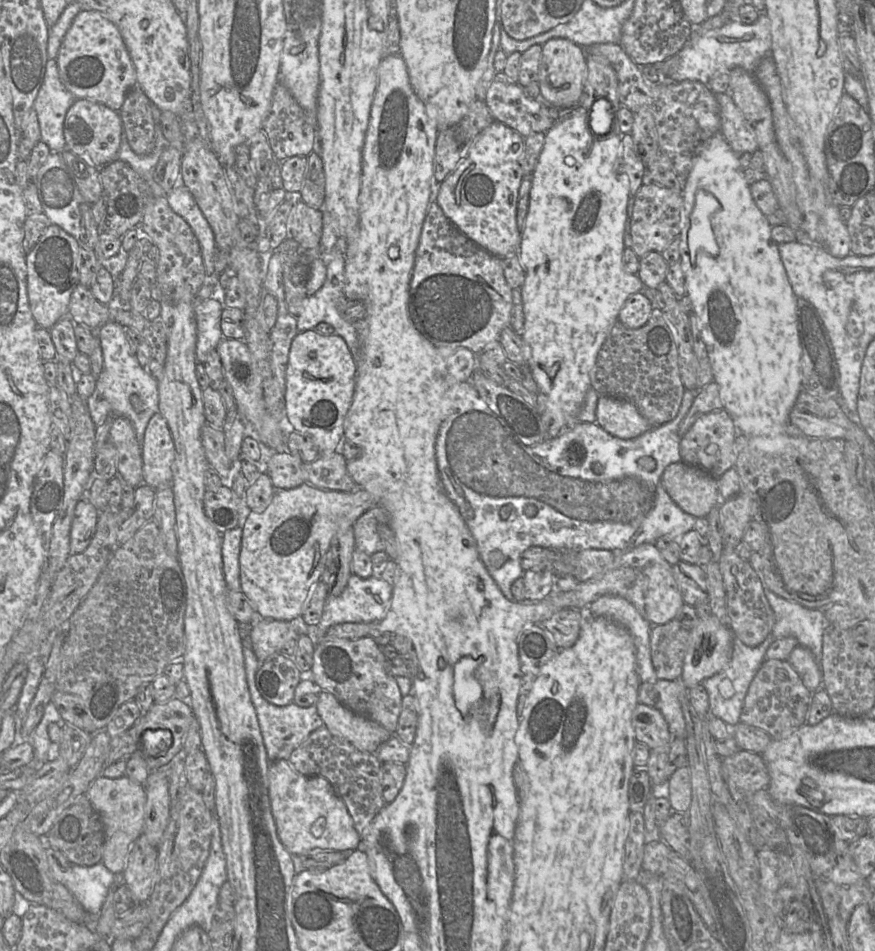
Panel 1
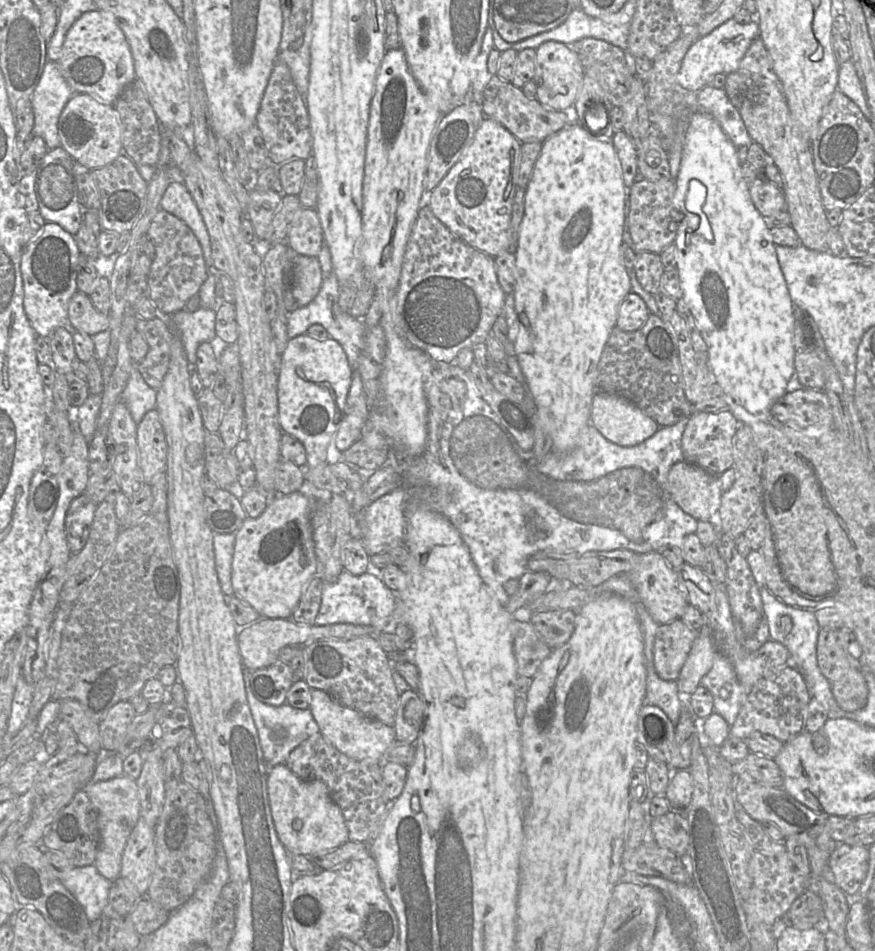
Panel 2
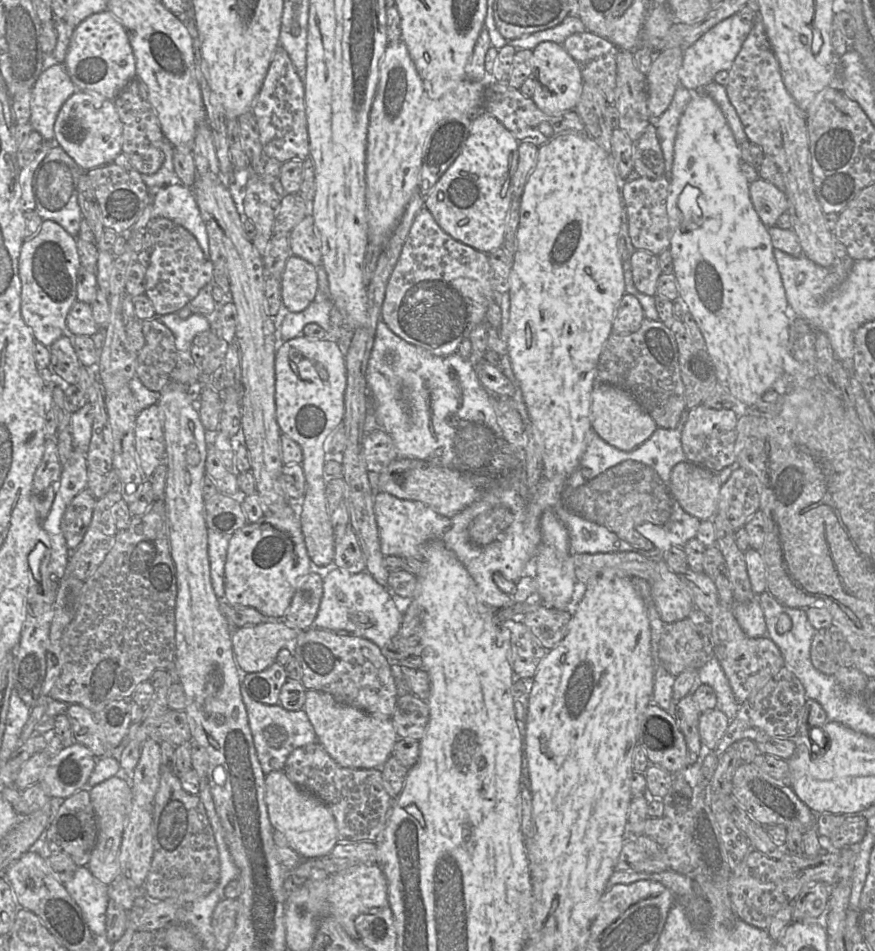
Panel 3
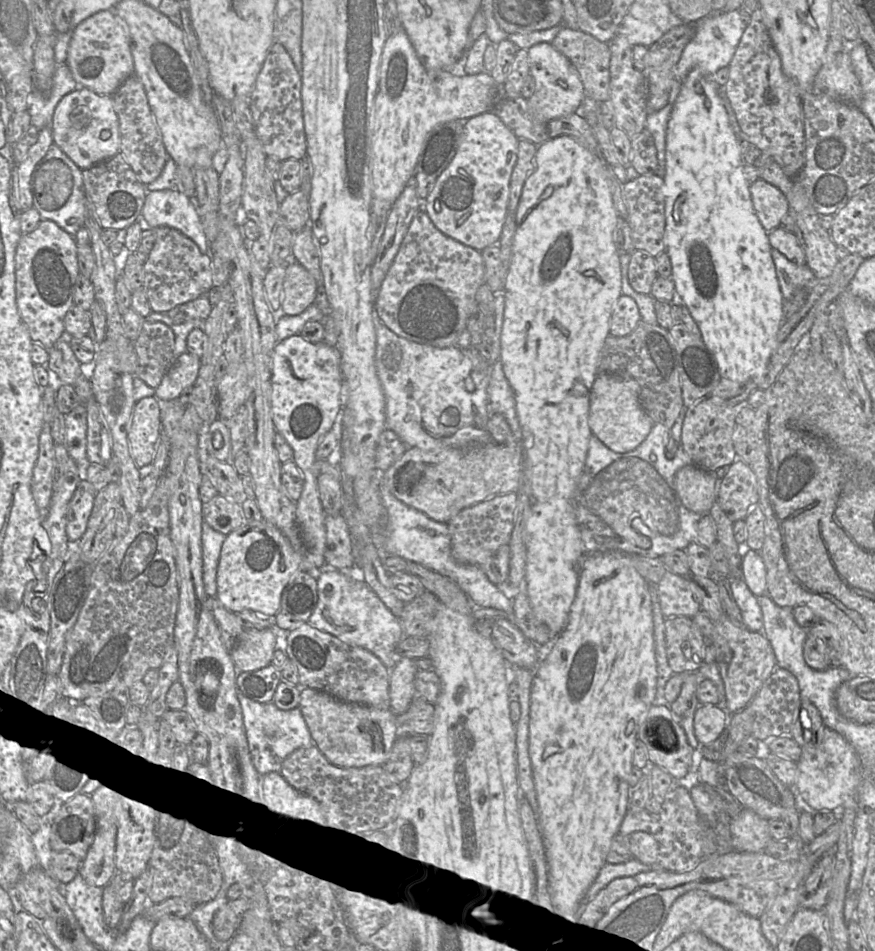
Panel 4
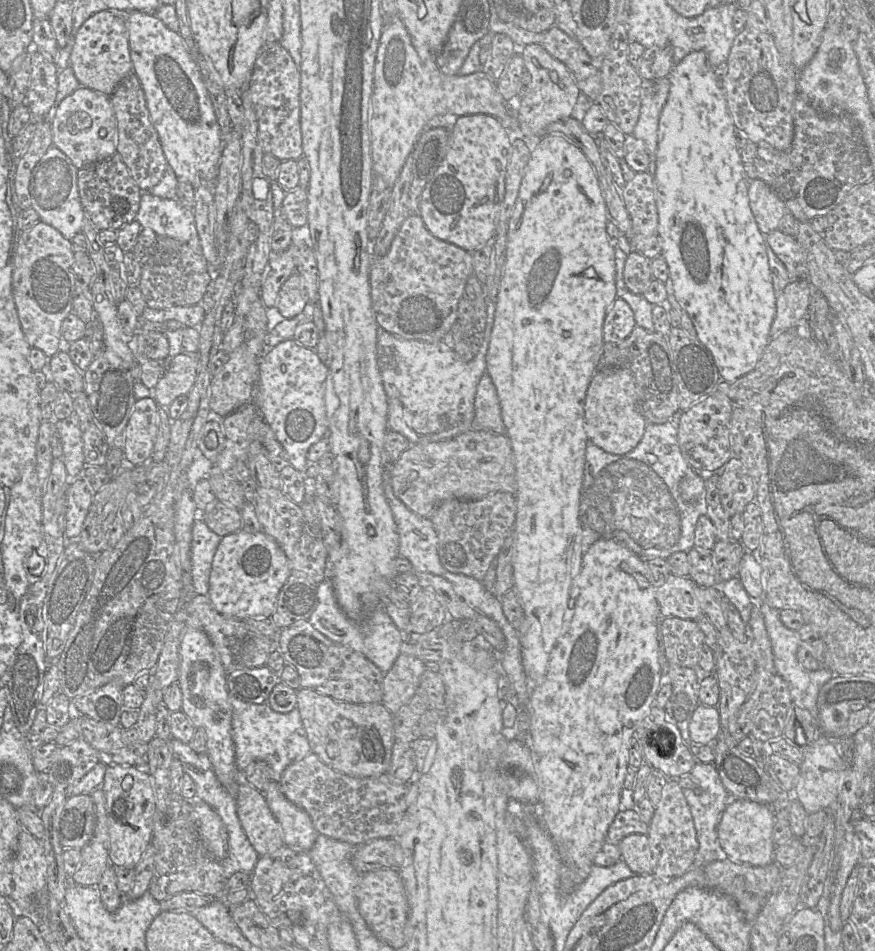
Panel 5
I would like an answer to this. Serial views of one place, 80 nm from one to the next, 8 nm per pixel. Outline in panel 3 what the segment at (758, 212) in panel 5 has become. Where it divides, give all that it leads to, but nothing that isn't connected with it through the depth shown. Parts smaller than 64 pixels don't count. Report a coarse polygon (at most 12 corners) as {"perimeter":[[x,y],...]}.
{"perimeter":[[764,179],[749,192],[767,228],[788,211],[786,194]]}

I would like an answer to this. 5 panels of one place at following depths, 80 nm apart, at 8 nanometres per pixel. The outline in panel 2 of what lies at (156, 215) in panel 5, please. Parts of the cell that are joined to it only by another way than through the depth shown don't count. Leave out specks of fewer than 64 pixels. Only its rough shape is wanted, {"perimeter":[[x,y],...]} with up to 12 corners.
{"perimeter":[[172,182],[160,208],[182,220],[215,270],[207,227],[185,184]]}

